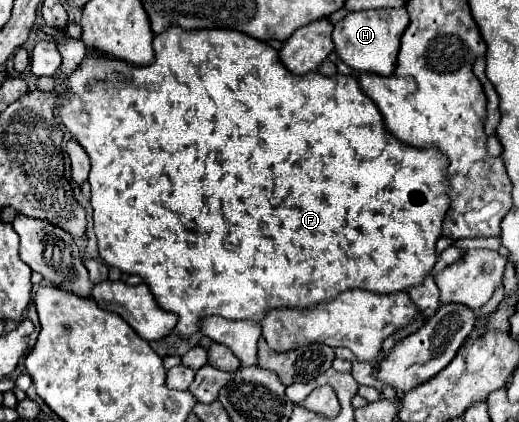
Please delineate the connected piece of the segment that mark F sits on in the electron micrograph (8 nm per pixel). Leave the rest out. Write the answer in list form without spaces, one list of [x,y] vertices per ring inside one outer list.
[[[170,26],[154,36],[154,54],[156,60],[152,64],[132,66],[126,60],[88,50],[78,68],[62,82],[66,96],[58,114],[92,162],[90,204],[94,208],[94,232],[100,258],[108,266],[140,276],[150,286],[158,306],[178,316],[178,324],[172,330],[174,334],[192,336],[200,332],[200,322],[208,316],[262,322],[274,308],[310,310],[350,288],[392,294],[420,284],[424,276],[432,272],[436,264],[436,240],[440,238],[442,220],[450,206],[446,194],[446,158],[436,148],[412,148],[392,136],[384,128],[378,106],[362,92],[354,76],[336,74],[328,78],[320,72],[296,76],[280,62],[278,50],[228,28],[184,30],[180,26]]]

